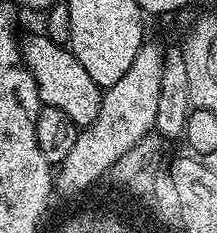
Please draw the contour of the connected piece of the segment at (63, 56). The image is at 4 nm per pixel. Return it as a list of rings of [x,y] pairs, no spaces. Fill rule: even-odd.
[[[46,33],[22,36],[21,50],[23,64],[35,78],[40,104],[44,107],[59,107],[79,129],[90,127],[99,112],[101,89],[93,77],[85,73],[85,65],[81,65],[81,61],[77,61],[75,54],[64,44],[54,43]]]

